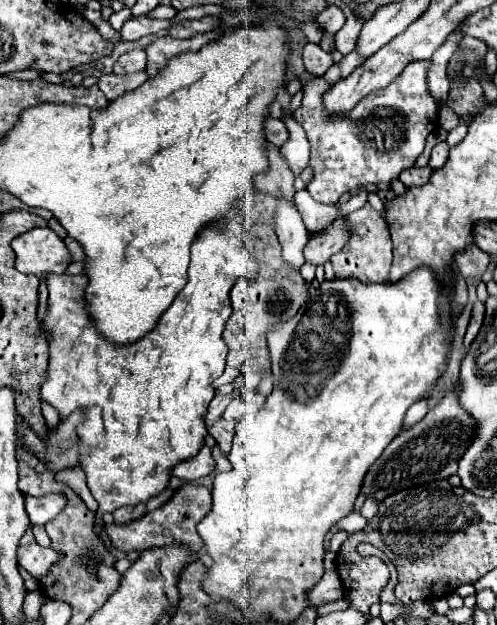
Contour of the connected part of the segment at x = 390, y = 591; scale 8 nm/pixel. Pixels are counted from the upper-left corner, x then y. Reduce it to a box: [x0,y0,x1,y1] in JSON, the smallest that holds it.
[380,577,402,605]

